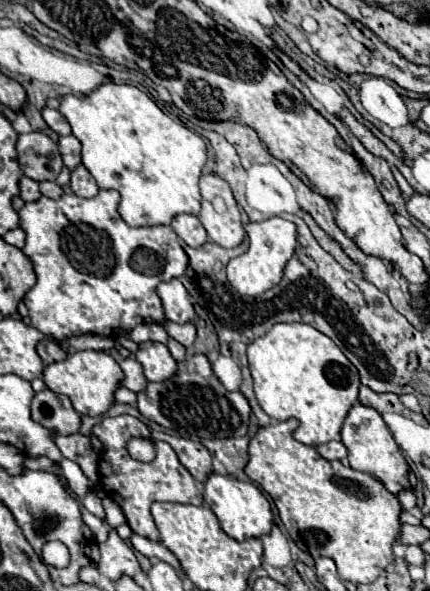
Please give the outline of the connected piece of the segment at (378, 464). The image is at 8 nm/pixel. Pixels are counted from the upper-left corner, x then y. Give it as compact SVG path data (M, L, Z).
M355 403L351 407L351 411L345 417L345 423L341 427L341 441L349 451L349 465L357 471L369 473L371 477L375 477L389 493L399 495L401 491L409 489L409 465L401 453L401 449L397 447L389 427L385 425L383 417L371 409L365 407L361 403Z

